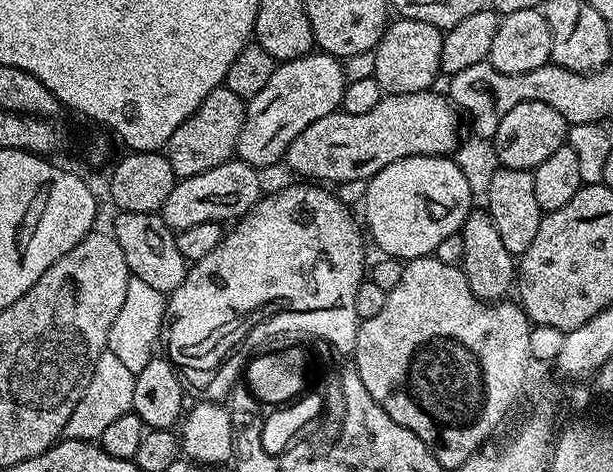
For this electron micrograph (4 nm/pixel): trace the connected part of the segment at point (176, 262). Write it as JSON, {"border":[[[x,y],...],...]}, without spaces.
{"border":[[[125,210],[119,211],[115,216],[117,218],[112,222],[110,233],[122,248],[131,276],[145,281],[165,296],[171,295],[188,275],[189,263],[185,262],[182,252],[178,252],[178,240],[164,217],[159,212],[147,214]]]}

